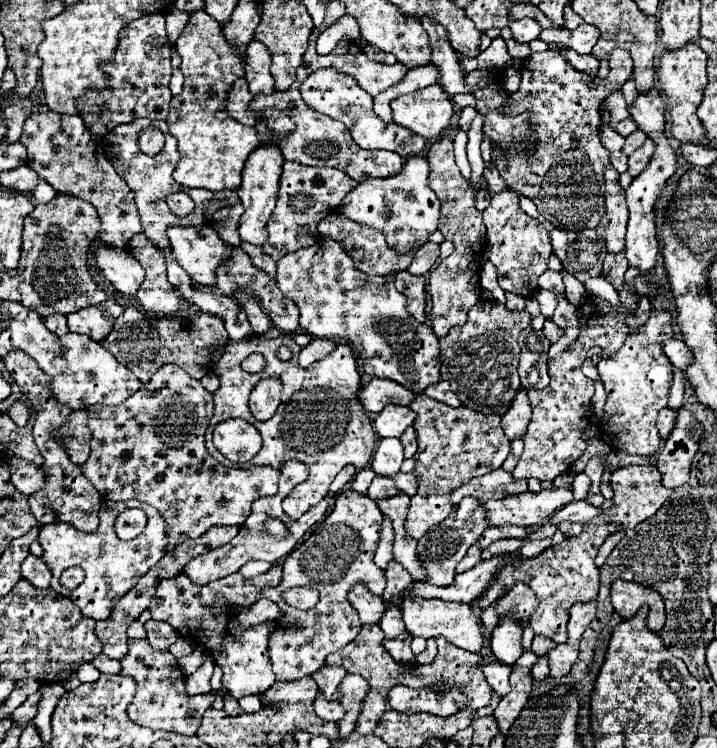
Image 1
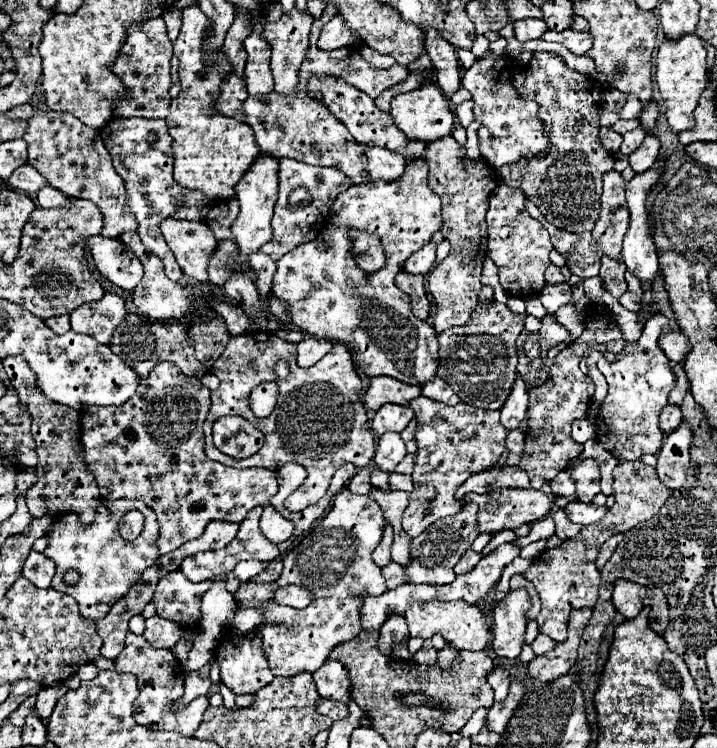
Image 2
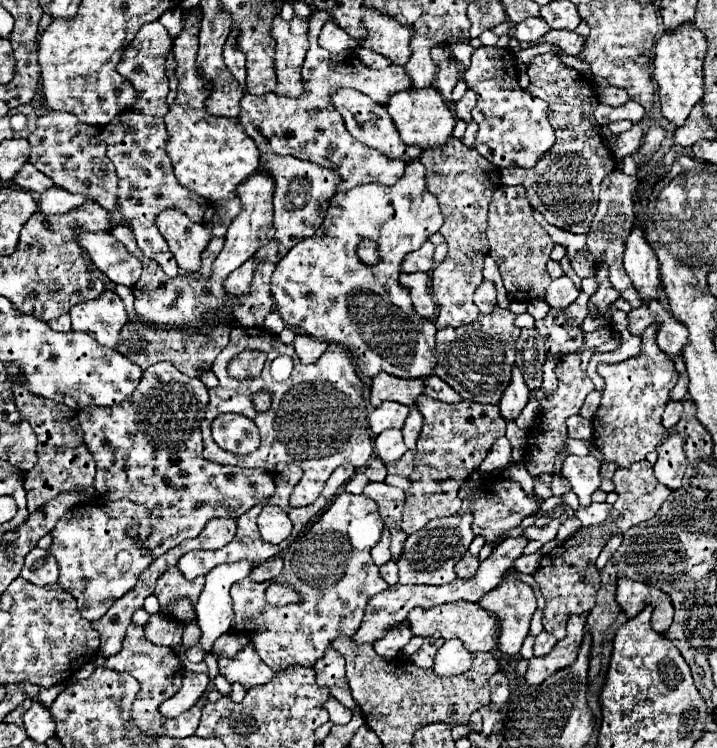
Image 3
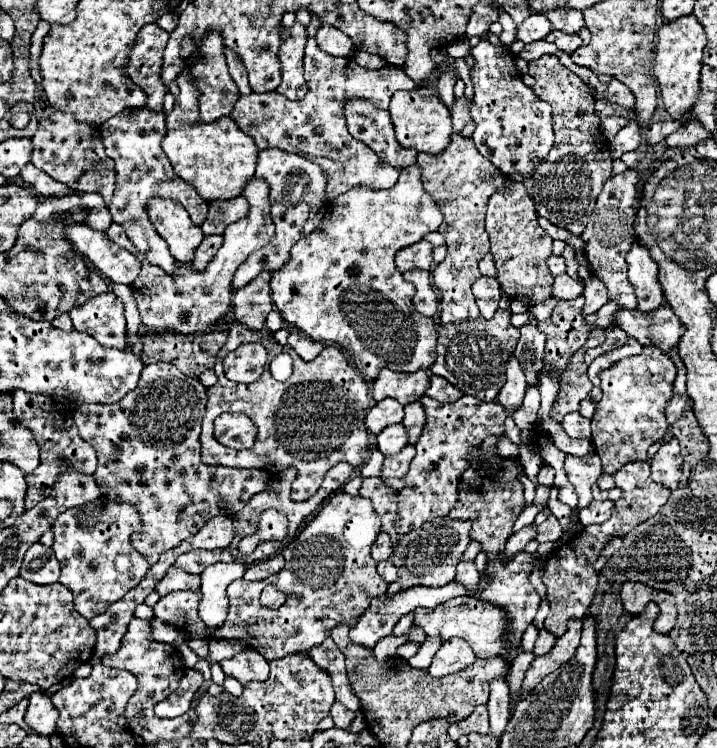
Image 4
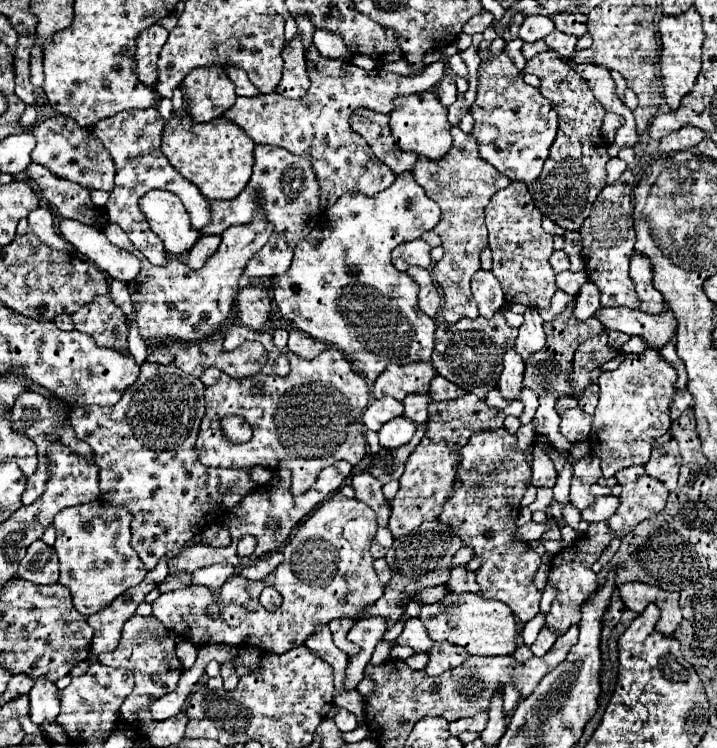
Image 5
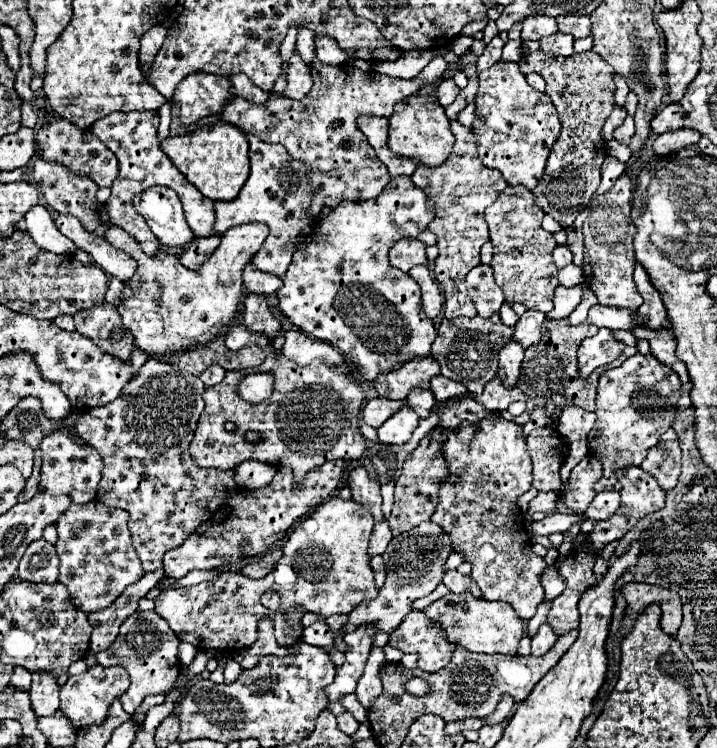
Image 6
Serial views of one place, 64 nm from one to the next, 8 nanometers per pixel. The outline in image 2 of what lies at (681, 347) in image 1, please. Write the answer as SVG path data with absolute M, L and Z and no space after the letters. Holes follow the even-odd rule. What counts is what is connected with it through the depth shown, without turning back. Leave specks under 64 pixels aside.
M678 330L678 332L664 334L660 348L664 350L664 354L666 354L672 362L684 362L686 356L688 356L688 352L690 352L690 342L688 342L688 338Z

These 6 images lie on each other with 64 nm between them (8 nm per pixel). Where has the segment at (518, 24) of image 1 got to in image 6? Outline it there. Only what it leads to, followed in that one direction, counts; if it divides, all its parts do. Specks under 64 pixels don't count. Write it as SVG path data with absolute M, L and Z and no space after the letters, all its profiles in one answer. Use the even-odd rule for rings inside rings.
M528 16L528 20L524 20L522 26L524 26L522 40L540 40L544 36L558 32L556 18L548 18L548 16Z

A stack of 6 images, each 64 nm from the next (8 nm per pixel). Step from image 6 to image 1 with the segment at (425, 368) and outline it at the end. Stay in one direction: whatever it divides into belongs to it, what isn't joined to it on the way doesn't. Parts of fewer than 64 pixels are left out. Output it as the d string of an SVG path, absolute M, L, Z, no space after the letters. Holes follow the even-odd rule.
M372 378L364 388L360 388L356 392L360 404L374 414L380 414L384 410L384 406L388 404L402 404L408 406L416 394L408 392L404 386L392 382L392 380L380 380L380 378Z

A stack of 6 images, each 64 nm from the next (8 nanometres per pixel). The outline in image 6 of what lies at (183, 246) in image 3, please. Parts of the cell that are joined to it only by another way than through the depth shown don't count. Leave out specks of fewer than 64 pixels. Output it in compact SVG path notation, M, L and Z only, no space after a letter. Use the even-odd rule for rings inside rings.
M152 186L134 198L134 208L148 222L154 236L166 248L182 248L194 234L184 220L182 204L176 192L164 186Z

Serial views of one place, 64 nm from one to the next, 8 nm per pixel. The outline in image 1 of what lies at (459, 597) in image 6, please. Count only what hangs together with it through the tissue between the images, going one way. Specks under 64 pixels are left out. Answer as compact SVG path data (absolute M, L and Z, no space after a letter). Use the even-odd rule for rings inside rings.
M404 596L400 610L402 610L402 620L406 624L406 630L412 636L424 636L424 638L442 636L450 644L464 648L468 652L480 652L480 648L484 644L484 628L468 604L426 600L426 598L418 598L418 596Z

